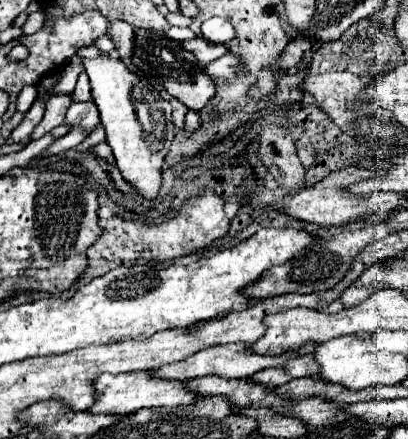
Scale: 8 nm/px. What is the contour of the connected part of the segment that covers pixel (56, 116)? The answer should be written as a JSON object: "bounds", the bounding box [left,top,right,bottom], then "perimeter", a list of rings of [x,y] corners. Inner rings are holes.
{"bounds":[32,95,72,139],"perimeter":[[[52,95],[48,105],[46,105],[46,115],[42,119],[42,123],[34,129],[32,139],[40,139],[42,135],[46,135],[50,129],[54,129],[63,124],[66,112],[72,103],[71,95]]]}

